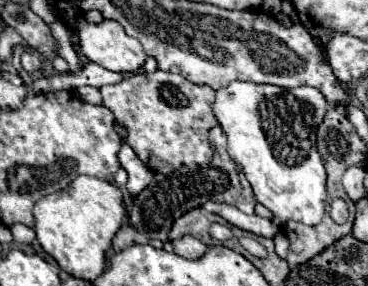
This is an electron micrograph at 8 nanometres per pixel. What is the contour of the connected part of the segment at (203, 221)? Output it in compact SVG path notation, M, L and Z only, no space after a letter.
M191 209L185 215L181 215L179 219L175 219L171 231L169 231L169 239L179 239L183 235L191 235L195 239L199 239L201 243L205 243L207 247L217 245L211 237L209 237L209 225L213 221L217 221L219 217L213 213L207 213L205 209Z

